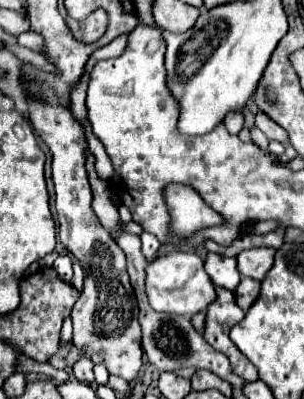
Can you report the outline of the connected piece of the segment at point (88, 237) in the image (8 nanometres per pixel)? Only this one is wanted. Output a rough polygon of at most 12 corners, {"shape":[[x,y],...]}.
{"shape":[[29,102],[53,154],[61,244],[81,262],[73,348],[125,380],[141,368],[125,254],[91,208],[69,108]]}

